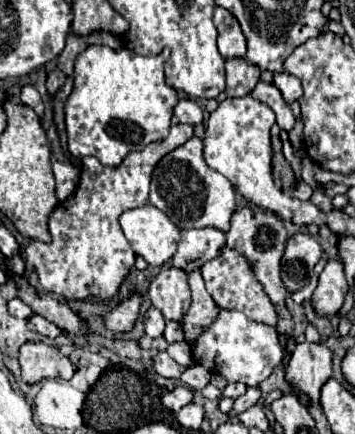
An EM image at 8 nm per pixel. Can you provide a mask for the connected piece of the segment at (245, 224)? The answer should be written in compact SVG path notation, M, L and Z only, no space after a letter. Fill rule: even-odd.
M247 205L243 209L237 209L233 219L231 219L231 229L225 233L225 239L227 239L227 247L229 249L235 249L239 251L251 265L257 281L261 283L261 287L265 289L265 293L269 295L271 303L275 305L275 311L277 311L277 333L279 335L287 335L289 339L293 337L293 317L287 309L287 289L281 281L281 275L279 275L279 269L281 269L281 257L283 257L283 251L285 251L285 243L287 243L287 229L285 229L285 223L283 219L277 215L277 213L271 213L271 211L263 211L255 205Z

